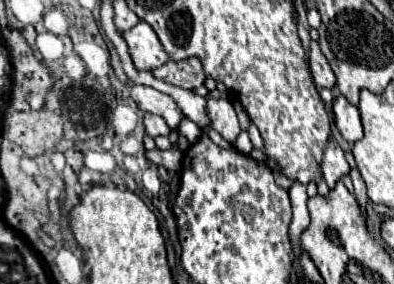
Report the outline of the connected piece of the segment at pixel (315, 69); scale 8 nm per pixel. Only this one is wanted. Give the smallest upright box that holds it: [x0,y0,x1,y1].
[310,42,336,90]

